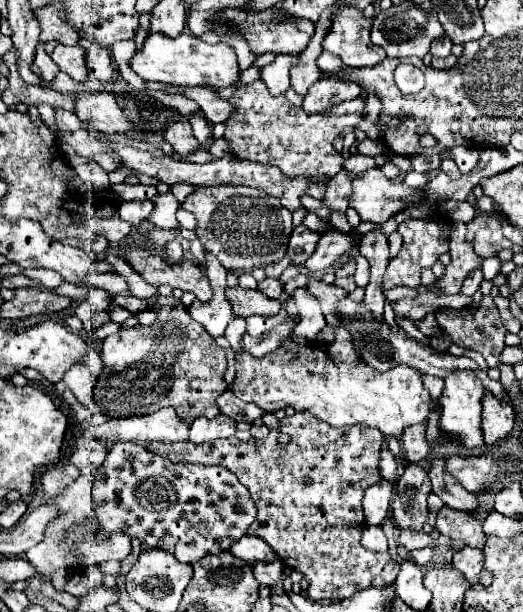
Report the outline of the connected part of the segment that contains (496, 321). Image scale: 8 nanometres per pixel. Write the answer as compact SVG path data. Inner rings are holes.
M483 296L477 309L471 311L469 315L453 315L453 313L447 313L447 311L435 311L437 315L437 323L439 327L451 337L453 343L457 343L459 347L469 349L471 351L479 351L487 365L489 367L495 367L499 363L499 355L505 347L505 335L507 335L507 329L503 327L501 319L499 319L499 311L495 307L493 298L490 296Z

